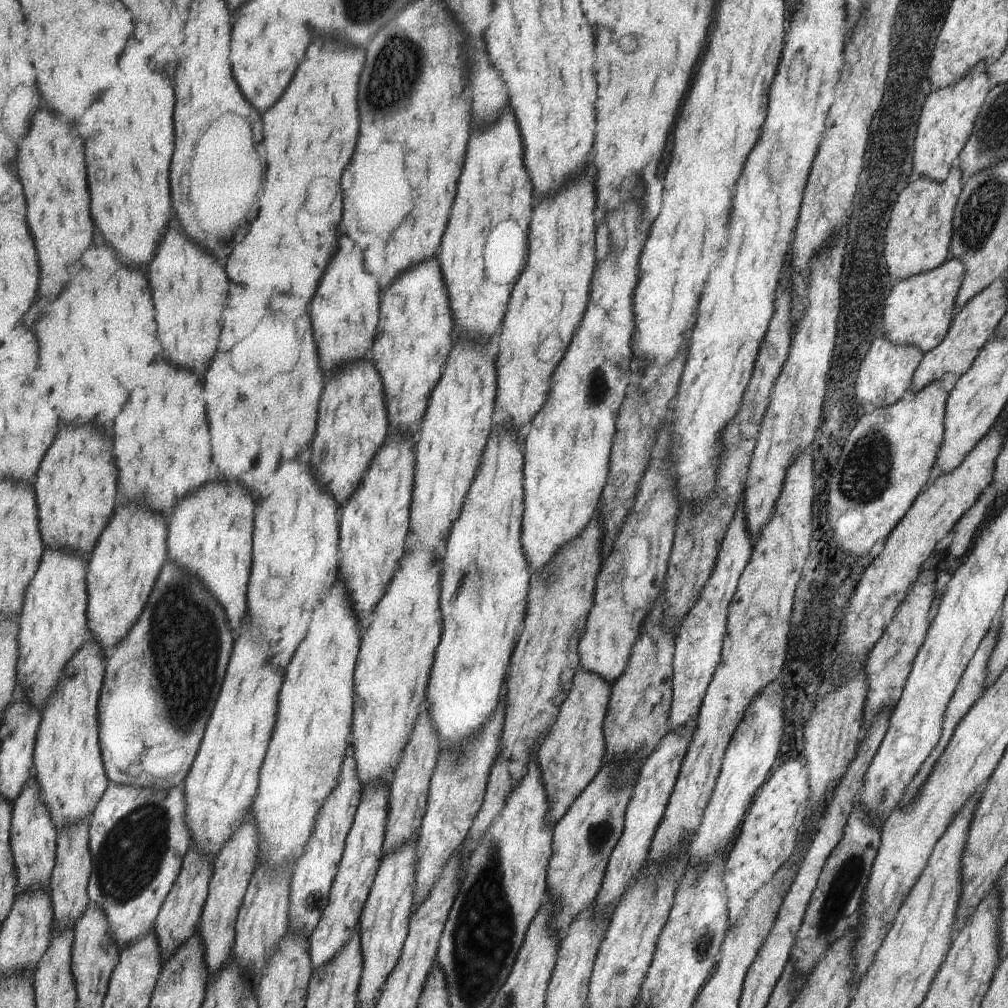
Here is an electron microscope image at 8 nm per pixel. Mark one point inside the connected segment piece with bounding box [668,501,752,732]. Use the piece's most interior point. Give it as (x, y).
(699, 642)

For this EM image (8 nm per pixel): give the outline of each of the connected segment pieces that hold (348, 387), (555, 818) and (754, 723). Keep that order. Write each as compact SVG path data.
M359 360L343 366L343 370L327 382L321 398L321 418L317 438L313 442L313 474L317 482L337 494L339 506L347 504L351 494L363 482L373 458L377 456L389 434L389 418L385 404L386 388L379 370L371 360Z
M579 665L571 694L567 702L561 706L561 712L551 732L540 745L536 757L541 768L543 786L551 804L551 812L547 816L547 822L551 824L559 824L577 798L588 789L589 784L604 767L607 754L604 728L611 692L612 686L607 680Z
M775 681L769 682L774 694L761 690L752 702L749 702L740 724L736 727L732 740L725 749L723 764L720 765L720 774L716 778L716 786L712 792L712 798L701 824L689 838L689 860L693 866L703 866L711 860L713 854L721 852L727 842L735 836L735 828L743 824L744 815L751 808L751 796L755 790L765 782L779 749L779 741L782 732L781 716L781 686Z

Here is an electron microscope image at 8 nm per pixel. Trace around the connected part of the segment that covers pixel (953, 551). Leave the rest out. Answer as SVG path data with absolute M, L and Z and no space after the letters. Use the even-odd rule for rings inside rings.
M979 494L975 504L969 510L957 518L951 530L951 542L949 542L949 554L953 558L963 558L973 544L973 536L977 532L979 525L985 520L987 512L987 496Z

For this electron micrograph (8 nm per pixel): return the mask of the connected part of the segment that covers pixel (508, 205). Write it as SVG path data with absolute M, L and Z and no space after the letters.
M511 106L503 110L499 120L487 126L481 126L479 130L473 130L473 138L469 142L469 158L465 162L465 170L461 174L461 186L457 190L457 202L453 206L453 218L449 220L449 230L445 234L445 242L441 248L441 266L445 266L445 282L449 282L449 292L453 294L453 310L455 310L453 316L457 318L457 324L459 324L459 338L465 338L465 334L473 334L471 338L489 340L499 328L499 324L503 324L515 284L501 286L501 284L489 282L484 257L485 244L493 228L509 218L515 218L523 226L523 230L529 232L535 196L533 196L531 176L523 158L525 158L525 146L521 138L521 128L517 124L517 118Z

